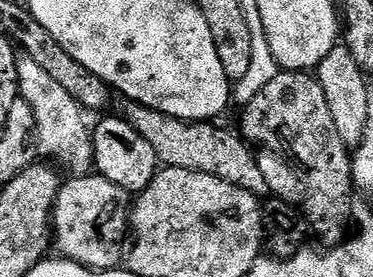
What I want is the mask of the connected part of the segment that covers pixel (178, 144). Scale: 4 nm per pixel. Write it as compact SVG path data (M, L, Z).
M127 101L126 107L120 110L121 117L126 119L156 152L159 163L163 167L184 168L188 172L204 172L206 176L216 176L220 180L228 180L228 184L236 184L248 192L252 192L260 200L271 197L270 189L264 175L260 173L257 153L251 143L241 133L225 130L222 126L214 126L213 121L189 122L176 116L168 116L164 112L156 112L156 108L148 108L139 102Z

